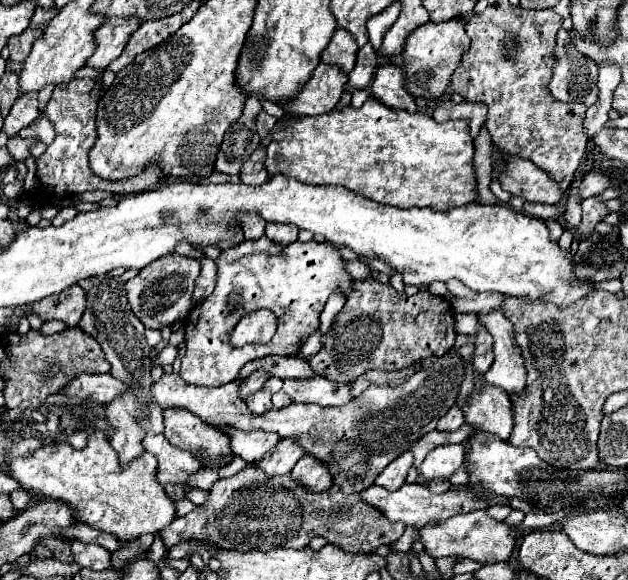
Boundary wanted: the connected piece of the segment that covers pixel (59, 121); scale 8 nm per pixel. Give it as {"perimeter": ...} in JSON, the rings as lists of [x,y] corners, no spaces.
{"perimeter":[[[77,78],[71,80],[71,84],[65,84],[63,88],[55,88],[49,104],[45,106],[45,114],[55,126],[55,140],[47,146],[47,150],[37,158],[37,178],[39,178],[39,188],[43,192],[49,192],[51,196],[71,196],[71,194],[81,194],[85,190],[107,190],[107,192],[117,192],[117,194],[131,194],[131,192],[145,192],[147,188],[157,188],[165,178],[159,172],[157,166],[149,166],[143,174],[119,182],[107,182],[97,178],[89,170],[89,160],[87,154],[91,146],[95,144],[95,110],[97,102],[91,100],[91,90],[97,82],[93,78]]]}

